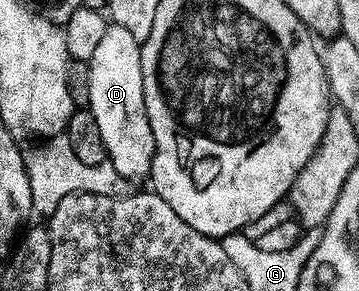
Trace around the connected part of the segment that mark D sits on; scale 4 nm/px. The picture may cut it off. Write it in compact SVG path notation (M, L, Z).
M110 23L105 29L95 54L88 60L89 106L88 112L99 126L108 163L113 165L118 177L141 180L149 176L155 154L151 122L143 102L142 41L132 37L123 26Z

